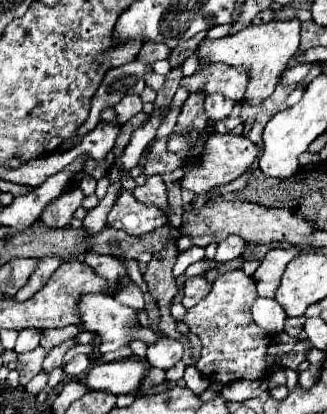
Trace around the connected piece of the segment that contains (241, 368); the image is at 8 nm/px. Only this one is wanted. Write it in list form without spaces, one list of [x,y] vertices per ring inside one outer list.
[[[233,270],[221,274],[213,282],[211,292],[197,306],[187,310],[183,322],[189,326],[189,332],[199,336],[203,344],[201,358],[195,368],[211,382],[227,384],[233,380],[257,380],[267,374],[265,354],[273,338],[251,318],[251,304],[255,298],[255,280],[243,270]]]

